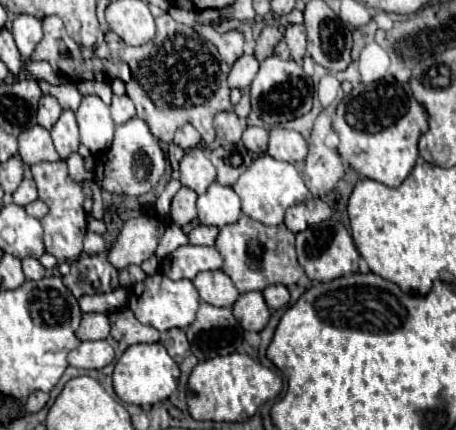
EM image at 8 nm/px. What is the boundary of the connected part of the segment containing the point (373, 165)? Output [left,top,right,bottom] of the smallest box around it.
[334,78,428,188]

